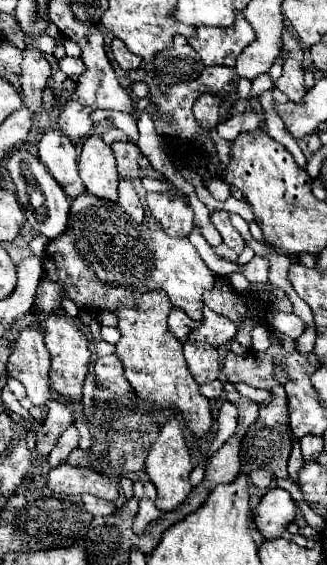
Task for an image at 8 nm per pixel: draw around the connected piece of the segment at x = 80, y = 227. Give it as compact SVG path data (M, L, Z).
M81 193L71 201L67 229L59 237L47 243L43 253L43 269L45 269L45 279L39 283L37 297L35 297L35 309L43 313L51 313L61 305L61 293L73 299L83 309L115 311L119 303L131 305L137 295L161 289L169 295L175 307L181 307L191 319L201 321L203 291L211 289L211 283L215 281L213 271L203 263L197 249L191 245L187 237L181 237L181 239L169 237L159 225L133 223L133 219L127 219L127 213L123 213L123 207L119 203L99 199L89 193Z

